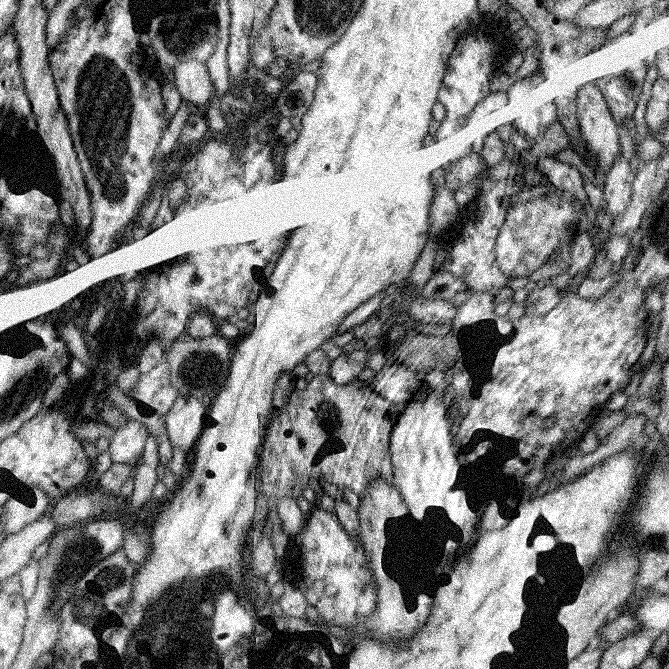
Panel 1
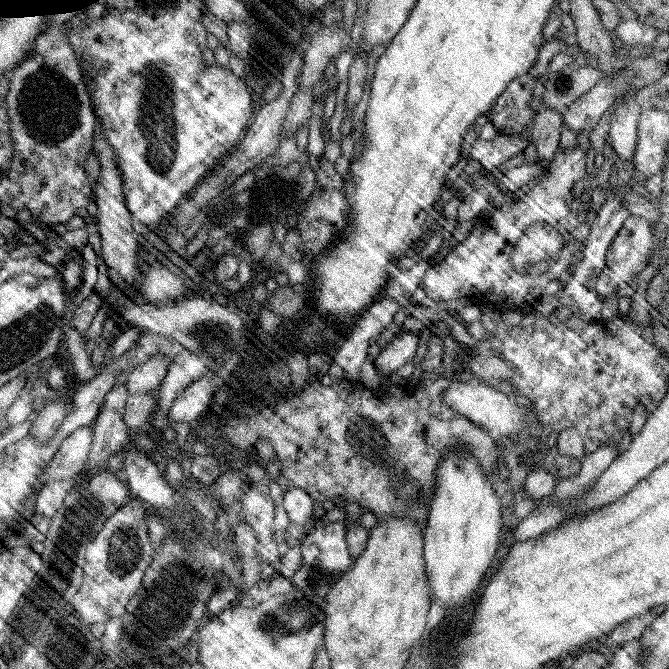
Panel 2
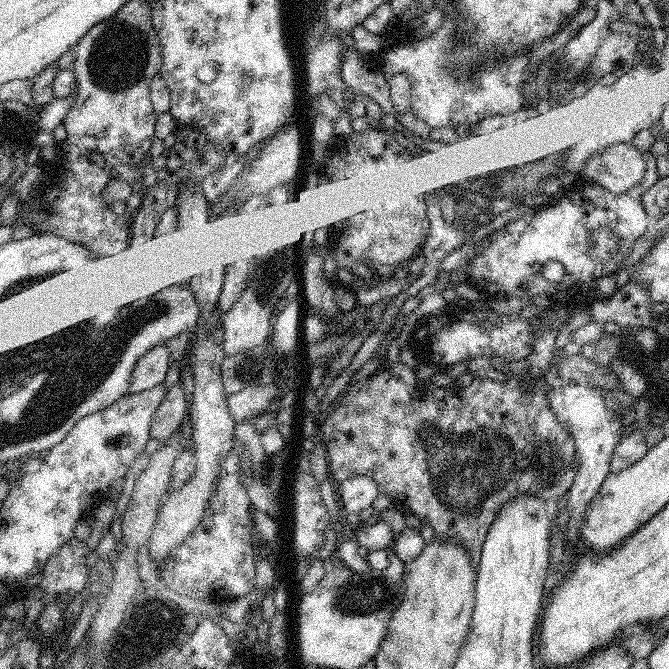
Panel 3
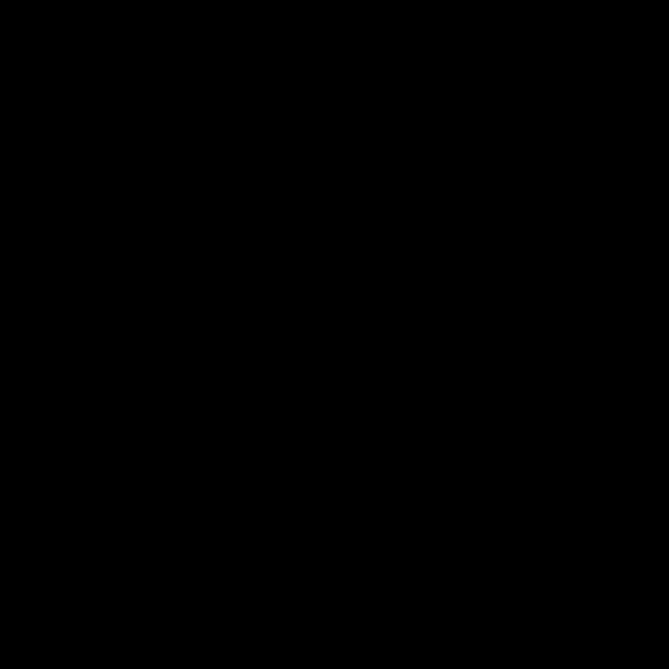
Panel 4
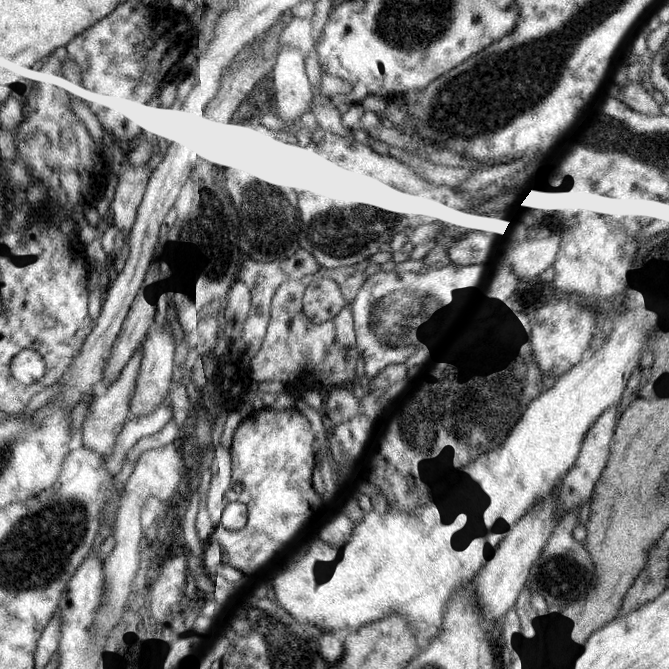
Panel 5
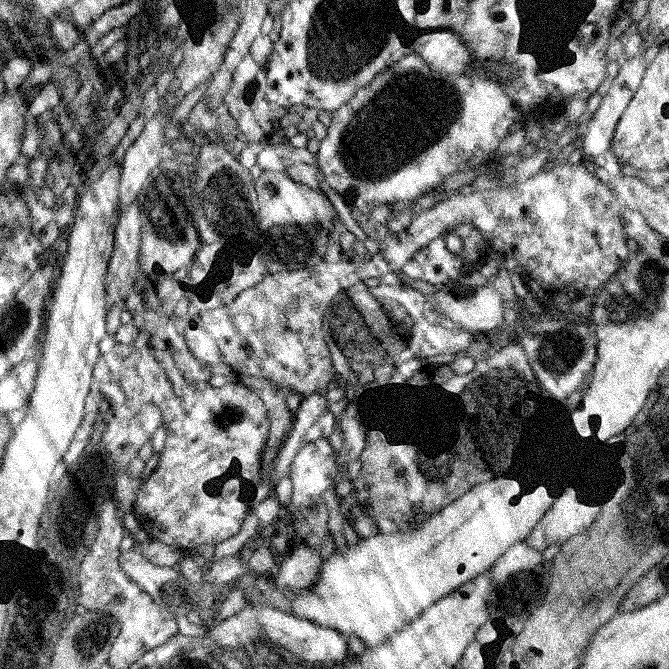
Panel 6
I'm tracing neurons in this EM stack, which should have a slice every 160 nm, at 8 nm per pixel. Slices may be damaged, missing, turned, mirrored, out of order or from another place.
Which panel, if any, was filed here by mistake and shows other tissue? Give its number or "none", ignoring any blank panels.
none

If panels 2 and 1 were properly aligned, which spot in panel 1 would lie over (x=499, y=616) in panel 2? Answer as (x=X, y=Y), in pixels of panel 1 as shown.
(x=497, y=599)

